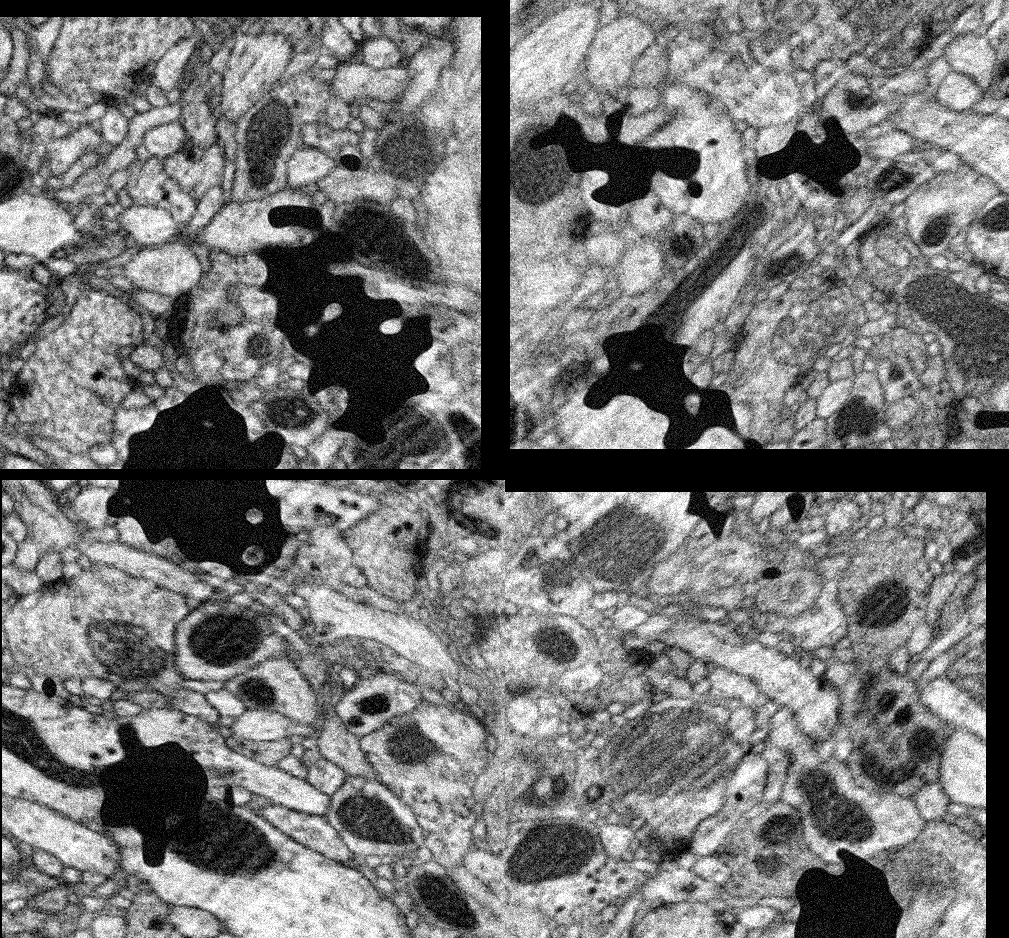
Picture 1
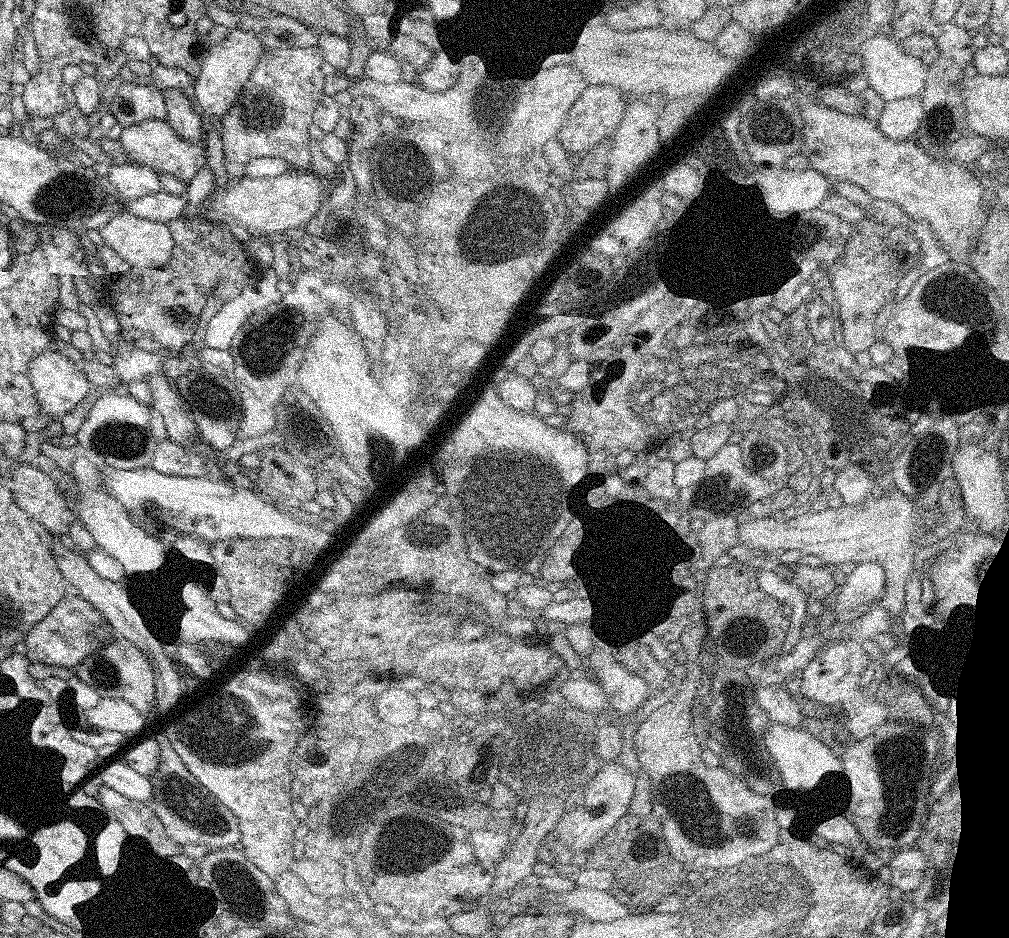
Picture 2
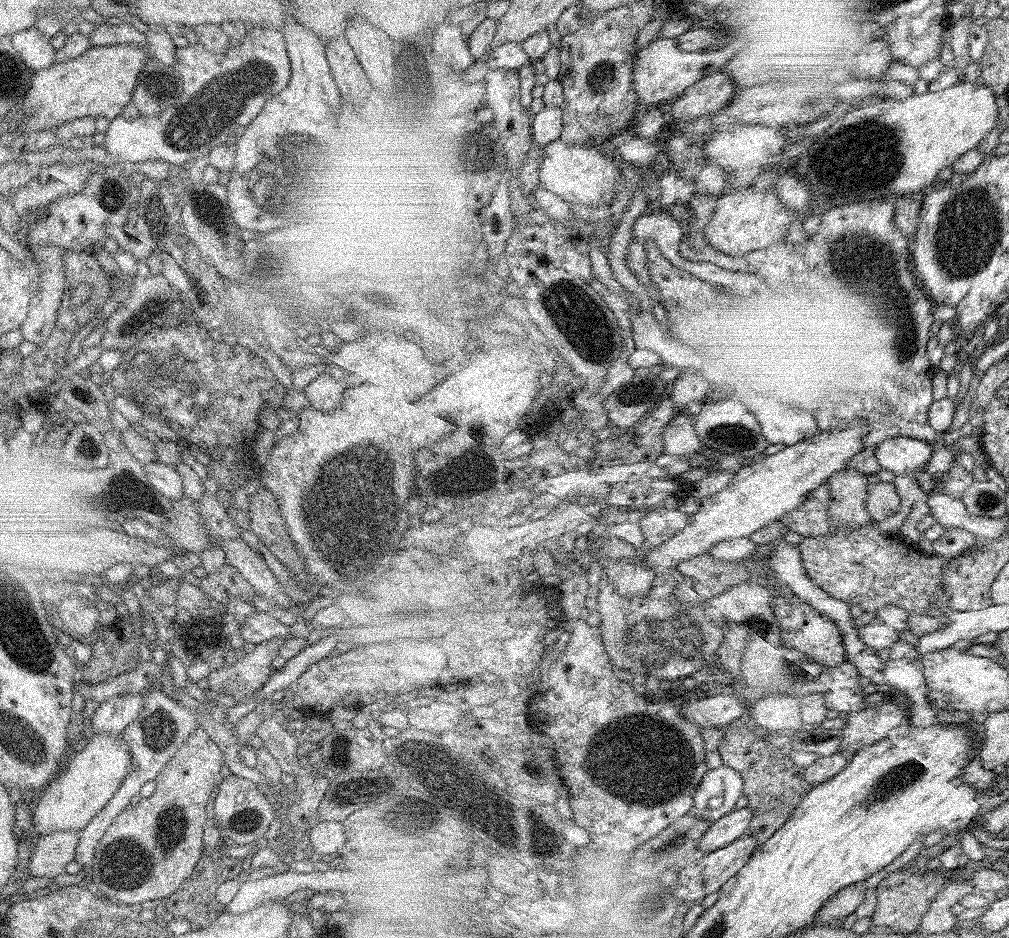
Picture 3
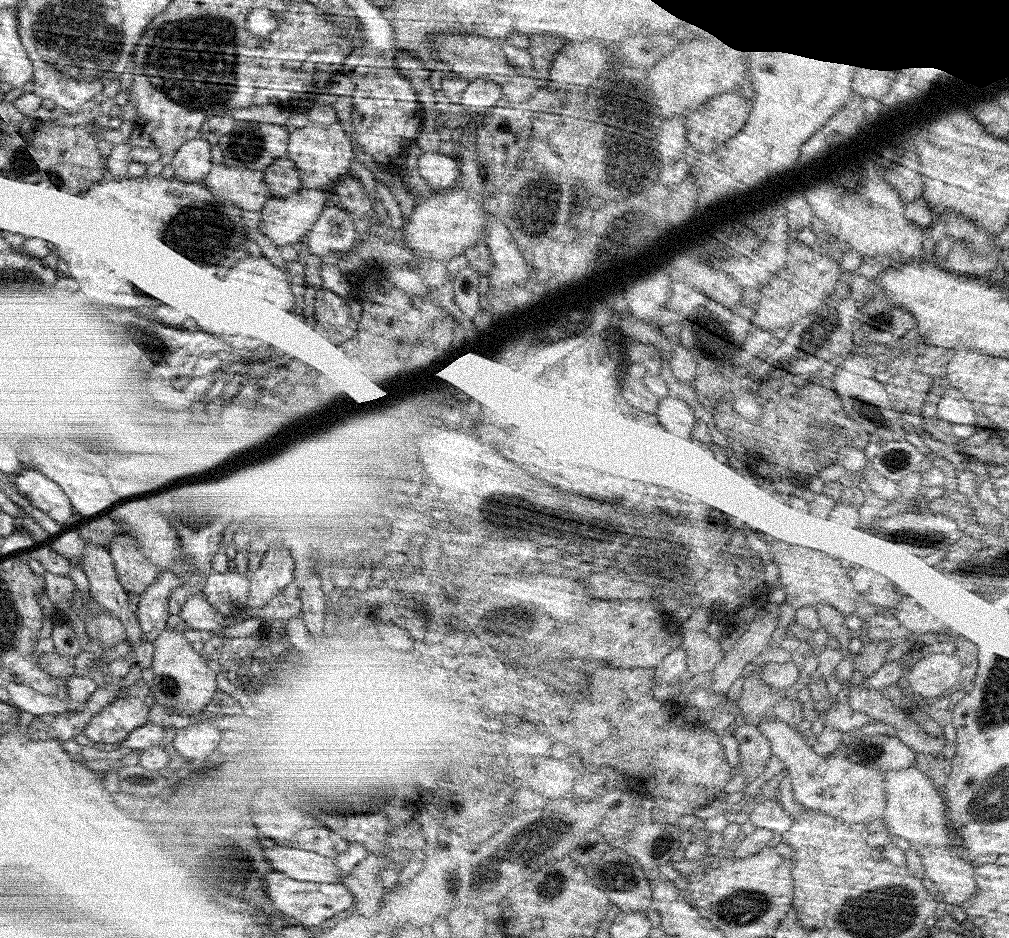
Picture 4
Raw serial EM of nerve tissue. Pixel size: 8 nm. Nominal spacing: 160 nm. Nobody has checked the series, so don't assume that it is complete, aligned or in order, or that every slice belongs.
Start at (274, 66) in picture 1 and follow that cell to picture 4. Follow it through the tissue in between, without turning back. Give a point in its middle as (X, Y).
(322, 156)

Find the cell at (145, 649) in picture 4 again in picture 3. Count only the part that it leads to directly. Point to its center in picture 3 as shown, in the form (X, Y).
(848, 487)

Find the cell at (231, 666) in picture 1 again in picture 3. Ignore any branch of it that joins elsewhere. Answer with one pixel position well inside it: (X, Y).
(813, 632)

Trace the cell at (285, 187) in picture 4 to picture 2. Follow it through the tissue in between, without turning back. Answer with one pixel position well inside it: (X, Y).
(179, 114)

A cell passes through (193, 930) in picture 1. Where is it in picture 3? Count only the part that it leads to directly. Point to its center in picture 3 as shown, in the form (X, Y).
(844, 904)

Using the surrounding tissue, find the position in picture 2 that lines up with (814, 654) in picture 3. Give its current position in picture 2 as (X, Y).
(49, 669)

